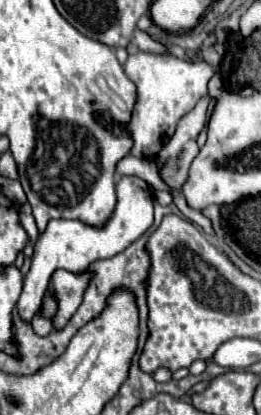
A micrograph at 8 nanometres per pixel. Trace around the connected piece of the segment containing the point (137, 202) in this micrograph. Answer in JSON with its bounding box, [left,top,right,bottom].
[17,177,153,319]

